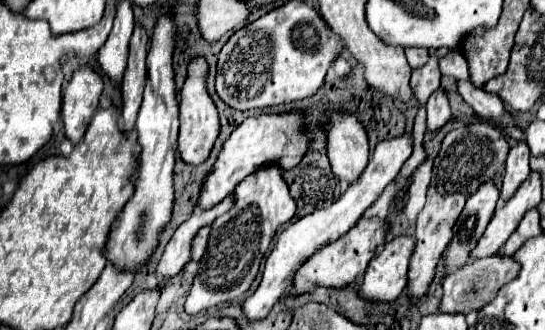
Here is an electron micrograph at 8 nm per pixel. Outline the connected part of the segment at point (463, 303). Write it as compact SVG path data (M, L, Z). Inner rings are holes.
M491 255L485 259L473 259L471 263L465 263L459 267L455 273L447 275L443 281L443 299L441 299L441 311L445 313L469 313L473 309L481 309L487 305L497 291L515 279L519 275L519 263L515 261L513 255Z

